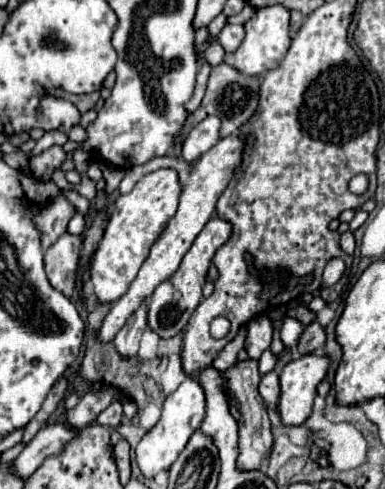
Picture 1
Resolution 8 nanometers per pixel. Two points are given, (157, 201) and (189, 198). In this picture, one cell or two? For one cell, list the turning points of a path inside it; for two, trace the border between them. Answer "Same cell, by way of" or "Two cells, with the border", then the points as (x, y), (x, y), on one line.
Two cells, with the border (163, 229), (166, 226), (167, 220), (170, 220), (170, 217), (174, 216), (175, 212), (178, 210), (181, 189), (178, 174), (176, 172)

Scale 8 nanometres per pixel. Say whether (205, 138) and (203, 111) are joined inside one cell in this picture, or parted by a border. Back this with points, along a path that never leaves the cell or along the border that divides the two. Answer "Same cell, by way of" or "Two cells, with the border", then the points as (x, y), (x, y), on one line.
Two cells, with the border (180, 145), (186, 142), (188, 135), (194, 130), (194, 127), (197, 127), (198, 123), (201, 123), (210, 115), (217, 115), (221, 119), (221, 138)

